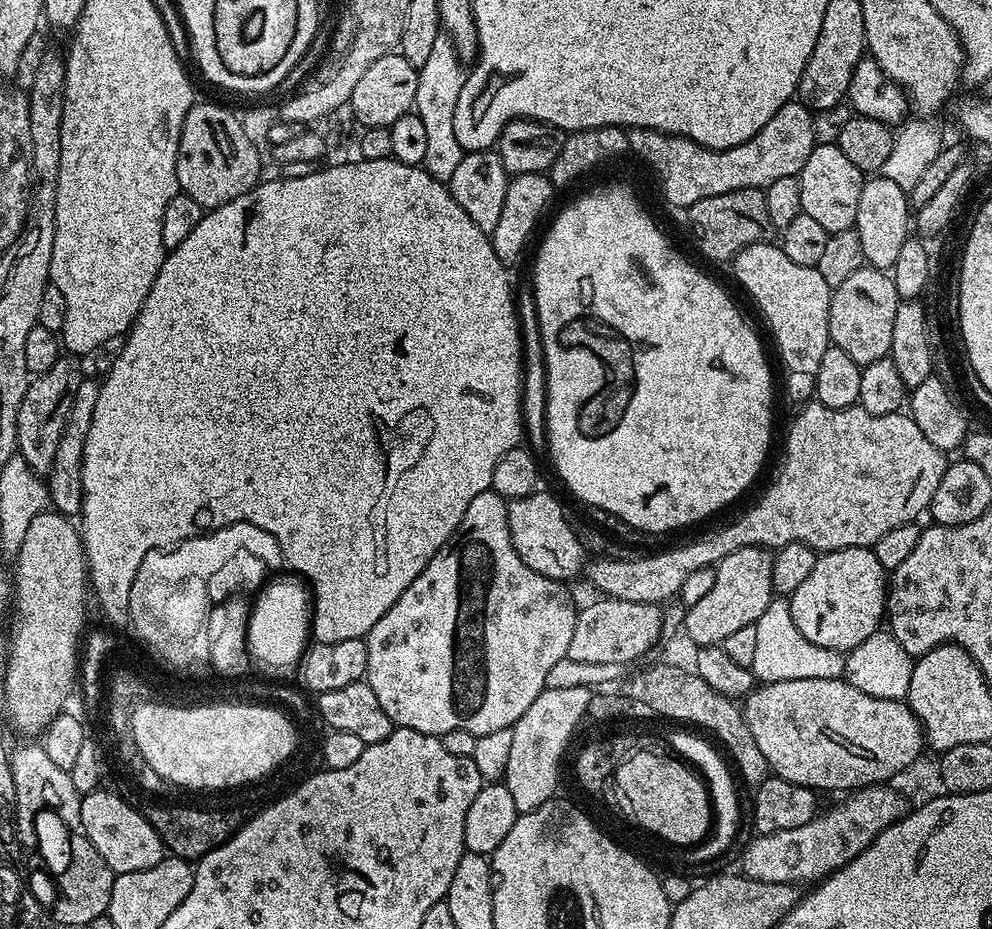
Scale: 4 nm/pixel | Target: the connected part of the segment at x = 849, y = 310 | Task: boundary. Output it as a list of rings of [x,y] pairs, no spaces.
[[[865,266],[854,270],[846,282],[832,289],[828,338],[831,347],[846,350],[861,366],[885,359],[890,353],[890,338],[894,338],[894,314],[898,314],[900,295],[887,271]]]

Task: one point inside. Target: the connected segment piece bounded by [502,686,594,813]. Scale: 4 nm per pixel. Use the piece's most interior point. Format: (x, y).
(539, 739)

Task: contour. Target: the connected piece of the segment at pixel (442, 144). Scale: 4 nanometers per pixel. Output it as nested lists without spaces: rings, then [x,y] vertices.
[[[441,34],[434,38],[434,47],[426,66],[418,71],[420,77],[414,112],[422,118],[422,126],[426,130],[426,158],[422,167],[434,179],[447,182],[458,167],[458,162],[462,162],[466,155],[464,148],[458,146],[458,138],[454,135],[454,110],[458,106],[458,94],[462,94],[466,68],[460,55],[454,50],[451,36]]]

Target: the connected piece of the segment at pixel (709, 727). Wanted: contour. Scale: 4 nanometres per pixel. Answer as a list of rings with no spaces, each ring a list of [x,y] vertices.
[[[656,664],[653,668],[644,668],[641,672],[636,672],[627,681],[628,687],[626,692],[630,696],[638,699],[639,701],[646,702],[654,711],[657,717],[665,716],[668,720],[681,720],[681,725],[694,726],[690,724],[697,724],[700,729],[705,733],[713,732],[722,743],[728,747],[726,749],[727,755],[733,760],[736,759],[736,764],[740,767],[740,772],[744,775],[744,780],[749,786],[755,786],[761,784],[763,780],[768,779],[770,775],[770,769],[766,758],[762,758],[762,750],[758,750],[758,742],[754,742],[754,738],[750,734],[750,730],[746,726],[744,721],[744,713],[738,707],[735,699],[723,696],[718,690],[714,690],[710,685],[702,679],[701,676],[688,675],[684,672],[683,667],[677,666],[677,668],[671,668],[668,664]]]

